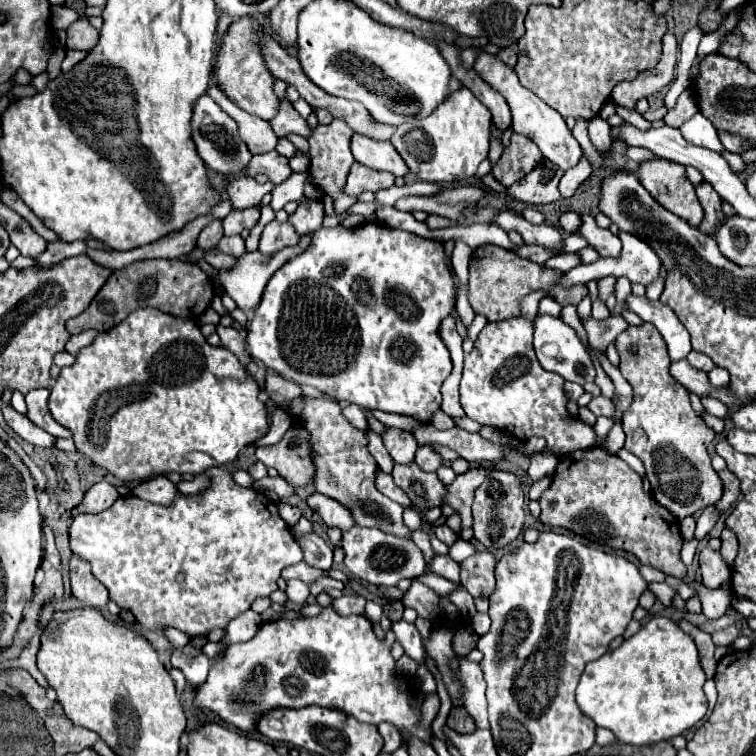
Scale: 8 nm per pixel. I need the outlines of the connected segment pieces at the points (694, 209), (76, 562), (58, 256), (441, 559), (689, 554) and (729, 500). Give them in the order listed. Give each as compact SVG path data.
M650 159L640 163L638 179L664 209L672 211L694 227L702 223L702 205L694 193L694 185L686 179L682 165Z
M76 555L70 561L70 585L72 585L72 595L78 601L96 609L106 607L108 603L106 587L92 575L92 571L88 569L88 563Z
M52 241L48 243L46 251L40 253L34 261L38 267L46 267L46 265L56 265L68 257L76 257L86 253L86 243L84 241L72 241L72 243L64 243L64 241Z
M436 555L432 565L430 565L430 571L460 585L460 565L456 561L452 561L448 555Z
M686 541L684 543L684 547L682 547L682 561L684 561L684 565L690 565L692 563L692 559L694 559L694 553L696 553L696 547L700 545L700 541Z
M728 469L720 471L718 475L720 475L722 483L724 483L724 495L720 497L720 501L716 501L714 507L716 507L718 513L724 513L724 511L736 501L738 493L740 493L740 481L738 481L738 477L736 477L732 471L728 471Z

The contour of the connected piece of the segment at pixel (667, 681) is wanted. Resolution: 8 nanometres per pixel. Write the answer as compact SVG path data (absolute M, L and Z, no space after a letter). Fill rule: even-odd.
M652 617L618 649L586 665L576 689L576 701L598 727L610 729L620 743L652 745L686 733L706 715L704 681L692 637L672 619Z

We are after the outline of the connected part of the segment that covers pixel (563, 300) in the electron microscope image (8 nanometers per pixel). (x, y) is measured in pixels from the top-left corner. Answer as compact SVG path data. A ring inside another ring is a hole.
M480 245L472 251L470 267L468 267L468 301L476 315L484 315L488 323L502 321L510 317L520 315L520 297L534 293L534 291L546 291L552 299L556 299L562 307L566 305L578 305L586 295L586 285L574 285L572 289L564 289L558 279L564 275L558 269L550 269L546 265L536 265L532 261L524 261L524 257L516 257L512 251L506 251L496 245Z

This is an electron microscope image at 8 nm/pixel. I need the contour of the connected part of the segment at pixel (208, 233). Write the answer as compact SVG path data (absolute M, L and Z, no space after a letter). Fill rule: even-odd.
M214 220L209 223L198 237L198 247L200 249L212 249L218 245L218 241L223 237L223 227L221 220Z

